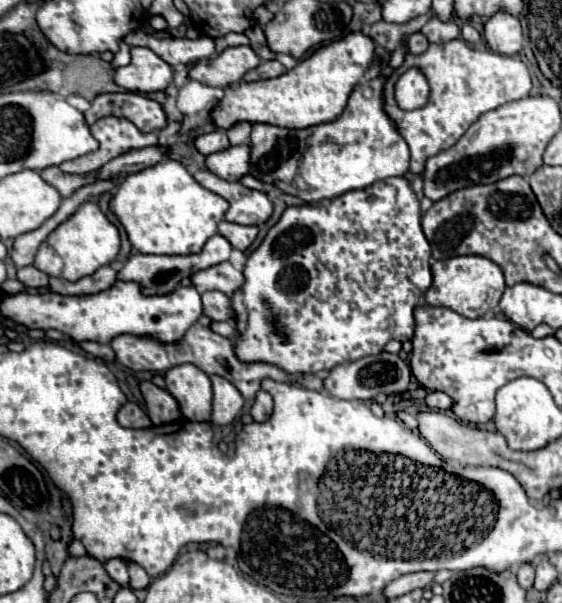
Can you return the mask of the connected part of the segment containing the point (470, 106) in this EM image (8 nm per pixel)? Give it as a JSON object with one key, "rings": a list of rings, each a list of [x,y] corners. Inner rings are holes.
{"rings":[[[453,39],[443,45],[431,43],[423,55],[407,53],[403,64],[395,69],[385,81],[383,99],[385,113],[397,125],[401,137],[409,145],[411,165],[409,171],[419,175],[425,169],[425,161],[437,155],[443,149],[449,149],[457,143],[457,139],[469,129],[471,123],[485,111],[497,109],[499,105],[515,99],[527,97],[531,91],[531,75],[527,65],[519,59],[519,55],[499,55],[491,53],[491,49],[482,43],[471,44],[463,39]],[[411,67],[423,69],[427,81],[431,83],[431,97],[423,109],[403,111],[397,107],[393,99],[395,81]]]}

